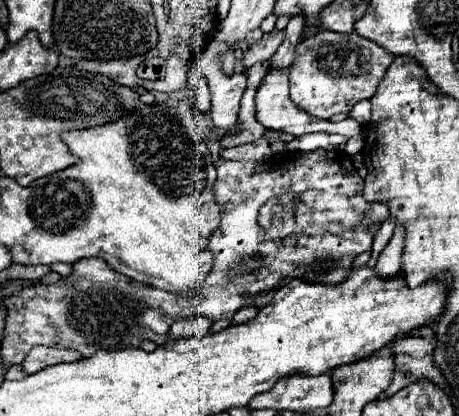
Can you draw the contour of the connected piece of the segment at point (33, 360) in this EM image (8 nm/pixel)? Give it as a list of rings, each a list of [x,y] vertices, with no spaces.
[[[35,346],[23,360],[21,368],[25,374],[35,374],[35,372],[43,370],[45,366],[53,366],[53,364],[61,364],[61,362],[75,362],[75,360],[79,360],[79,352],[75,352],[75,350]]]

